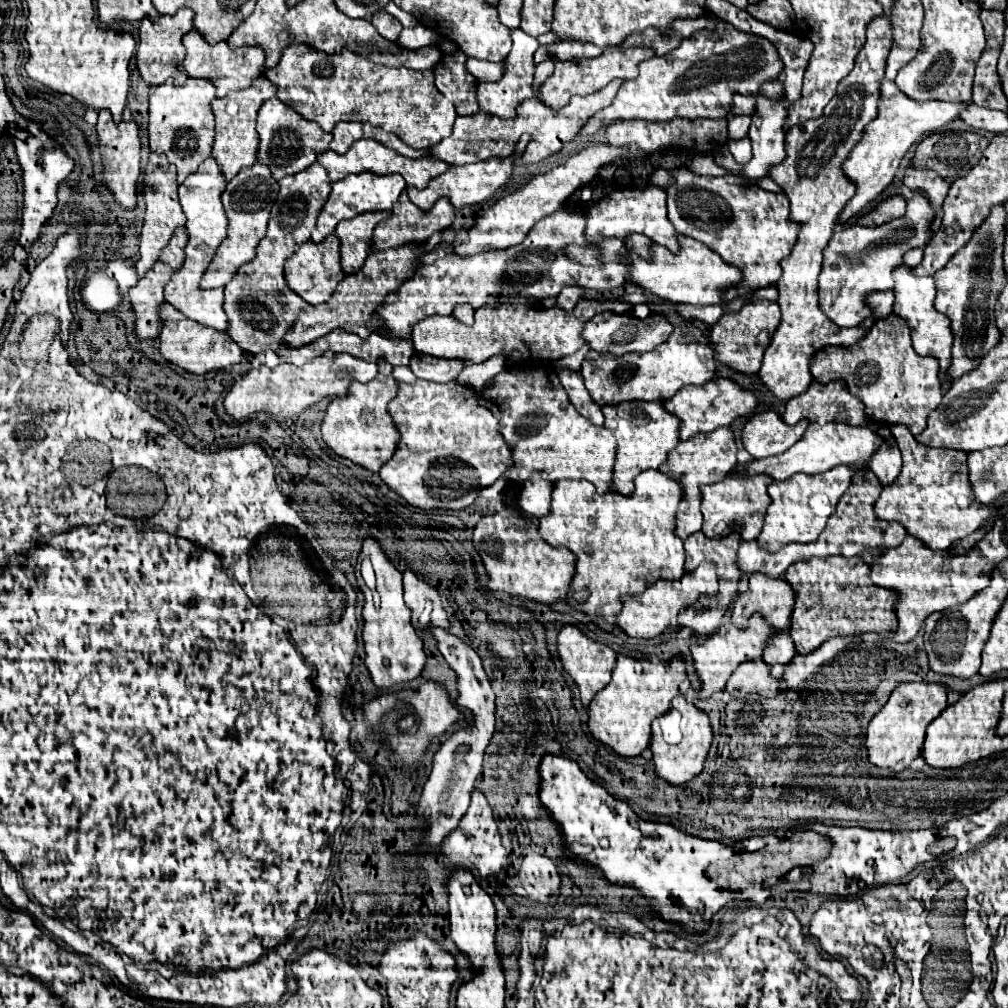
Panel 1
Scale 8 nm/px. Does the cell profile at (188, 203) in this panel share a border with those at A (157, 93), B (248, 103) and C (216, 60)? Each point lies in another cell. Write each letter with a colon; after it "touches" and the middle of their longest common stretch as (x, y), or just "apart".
A: touches (194, 171)
B: touches (218, 169)
C: apart

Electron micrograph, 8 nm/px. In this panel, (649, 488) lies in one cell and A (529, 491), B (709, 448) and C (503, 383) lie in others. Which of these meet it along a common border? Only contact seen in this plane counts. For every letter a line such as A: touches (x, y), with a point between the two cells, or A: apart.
A: touches (550, 502)
B: touches (679, 500)
C: touches (586, 482)

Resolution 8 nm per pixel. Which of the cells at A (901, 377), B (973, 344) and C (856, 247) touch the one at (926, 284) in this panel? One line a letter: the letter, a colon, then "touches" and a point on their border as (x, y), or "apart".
A: touches (920, 355)
B: touches (950, 326)
C: touches (893, 278)

